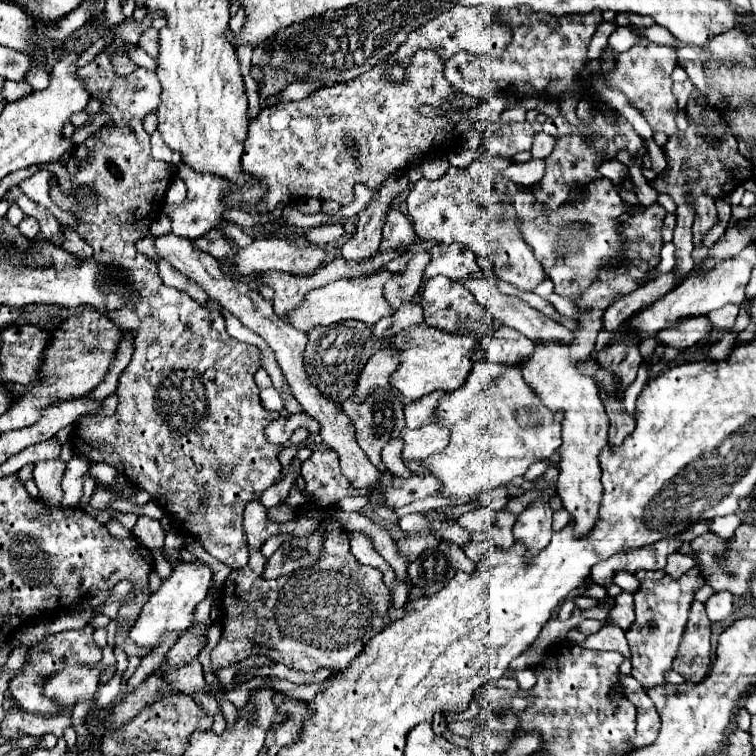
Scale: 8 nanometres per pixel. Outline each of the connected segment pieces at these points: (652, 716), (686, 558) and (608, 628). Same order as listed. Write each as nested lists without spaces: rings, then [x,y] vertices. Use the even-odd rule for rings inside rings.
[[[632,693],[630,701],[636,705],[638,711],[638,725],[636,725],[636,737],[634,737],[634,745],[642,747],[642,745],[652,745],[658,737],[660,731],[660,717],[656,713],[656,707],[650,699],[638,699],[638,695]]]
[[[670,553],[670,555],[668,555],[668,563],[666,563],[664,571],[666,571],[666,575],[670,575],[670,577],[674,577],[674,579],[676,579],[676,577],[686,575],[692,567],[694,567],[694,561],[692,561],[692,557],[690,557],[690,555]]]
[[[604,625],[598,633],[590,635],[582,647],[588,649],[612,649],[612,651],[620,651],[624,657],[630,657],[630,649],[628,649],[628,641],[624,637],[624,631],[618,625]]]

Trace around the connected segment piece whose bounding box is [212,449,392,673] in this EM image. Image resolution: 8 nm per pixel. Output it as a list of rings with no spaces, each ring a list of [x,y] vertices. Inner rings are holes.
[[[332,449],[314,451],[312,457],[302,463],[302,477],[306,489],[316,495],[316,501],[300,509],[294,521],[282,525],[270,521],[264,505],[256,499],[245,506],[243,528],[248,541],[249,561],[246,567],[234,571],[224,581],[222,639],[212,651],[212,671],[234,665],[250,655],[260,655],[256,653],[258,649],[252,647],[254,641],[254,645],[270,645],[270,653],[264,655],[290,669],[304,673],[330,669],[332,673],[342,673],[358,653],[364,651],[368,641],[392,623],[384,623],[384,615],[388,615],[390,609],[390,591],[382,581],[382,573],[370,565],[362,565],[352,555],[348,533],[338,529],[334,517],[318,507],[320,499],[334,499],[334,487],[350,487],[350,481],[340,473],[336,453]],[[314,531],[328,533],[320,561],[272,581],[262,579],[266,557],[262,557],[260,548],[268,537],[278,533],[304,537]]]

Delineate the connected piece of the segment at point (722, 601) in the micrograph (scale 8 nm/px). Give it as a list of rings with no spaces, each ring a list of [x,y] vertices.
[[[726,591],[714,593],[708,601],[706,601],[706,615],[710,621],[724,621],[728,619],[732,613],[732,595]]]

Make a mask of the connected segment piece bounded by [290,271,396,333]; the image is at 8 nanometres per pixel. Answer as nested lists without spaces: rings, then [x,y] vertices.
[[[378,271],[364,281],[338,279],[326,287],[314,289],[314,291],[306,293],[304,305],[300,305],[298,309],[294,309],[290,313],[292,327],[308,333],[314,325],[332,325],[332,323],[338,323],[344,319],[358,319],[358,321],[364,321],[366,325],[374,325],[380,317],[392,315],[396,311],[392,305],[388,305],[386,297],[384,297],[384,283],[392,277],[394,277],[392,271]]]

